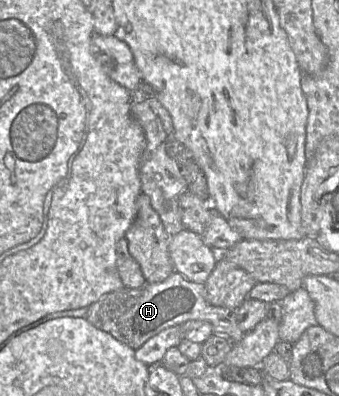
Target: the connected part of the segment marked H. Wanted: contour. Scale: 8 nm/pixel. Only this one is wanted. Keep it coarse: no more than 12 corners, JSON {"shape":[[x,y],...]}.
{"shape":[[174,271],[123,287],[86,319],[133,350],[172,326],[207,321],[234,342],[236,310]]}

